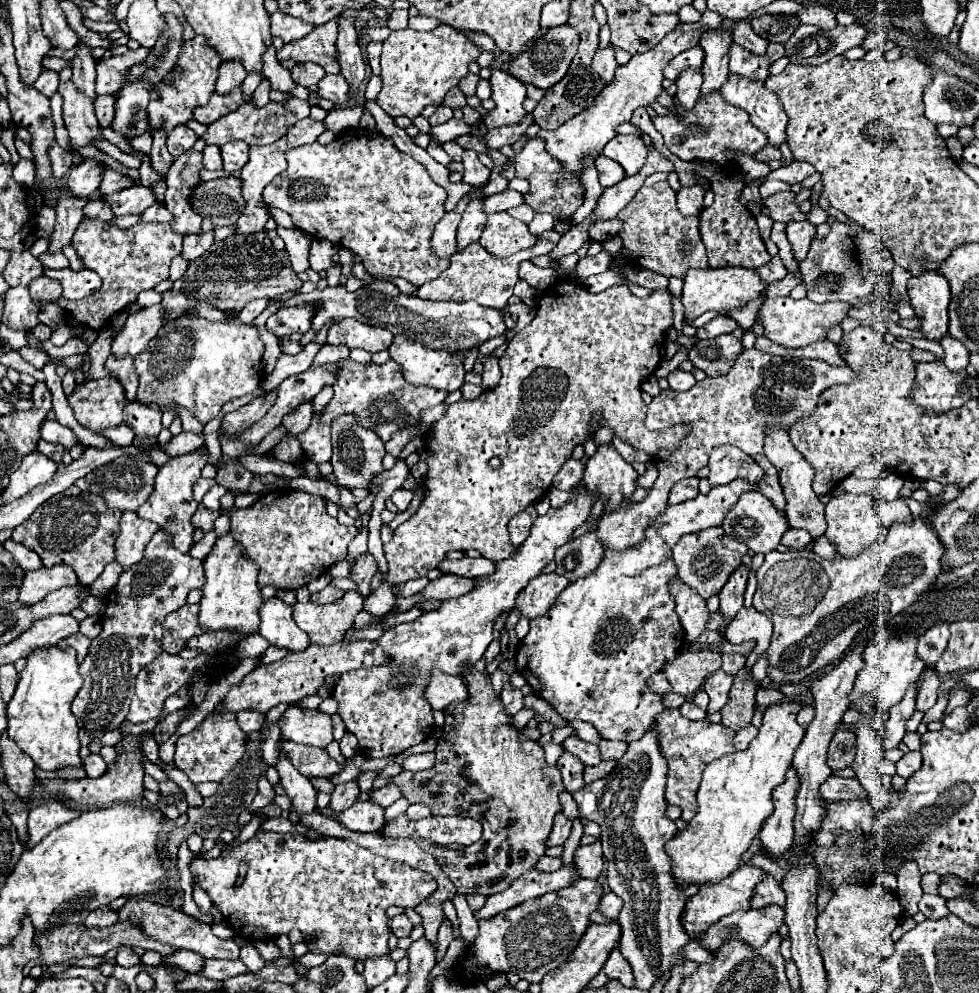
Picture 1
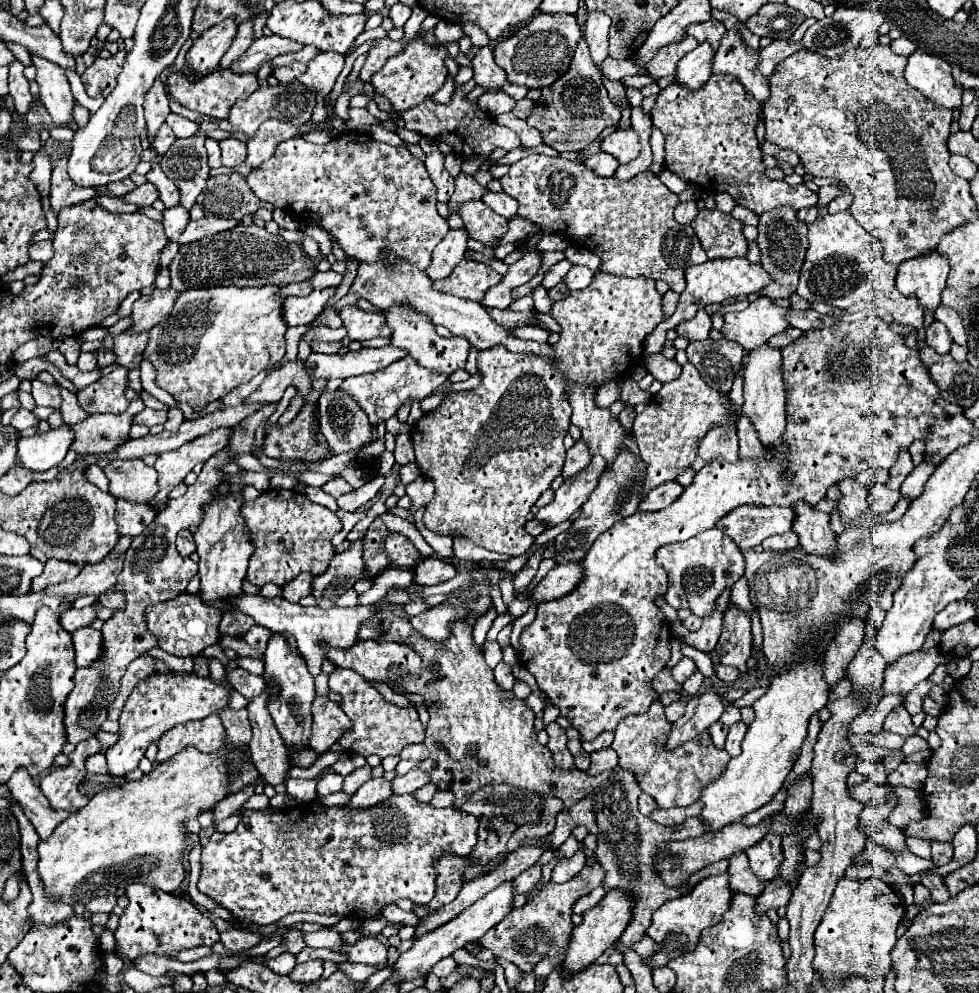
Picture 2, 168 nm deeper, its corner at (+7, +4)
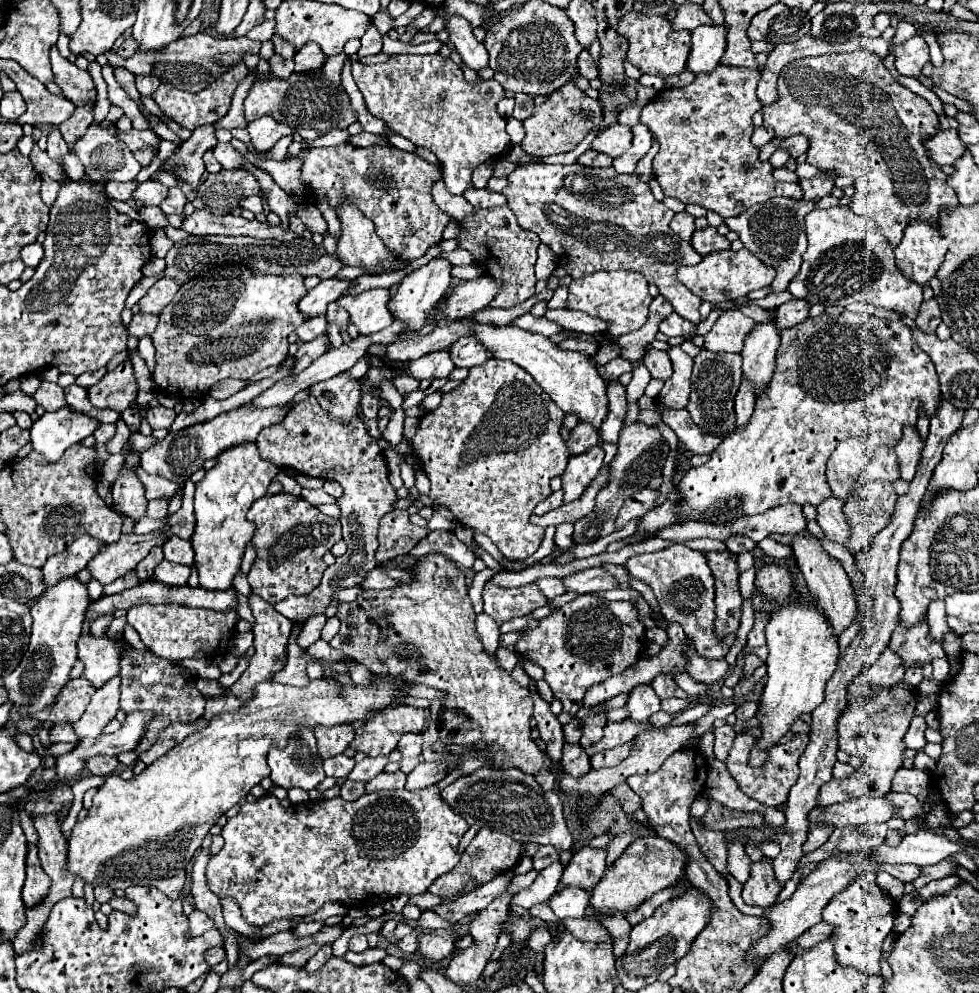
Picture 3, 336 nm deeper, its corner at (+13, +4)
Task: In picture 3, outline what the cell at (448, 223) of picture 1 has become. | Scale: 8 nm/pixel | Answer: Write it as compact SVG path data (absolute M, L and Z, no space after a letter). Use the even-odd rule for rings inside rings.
M393 54L383 64L367 66L359 60L351 60L351 64L367 110L399 136L431 150L441 162L443 180L451 194L463 194L473 188L471 172L487 158L507 152L511 140L505 132L505 118L495 110L505 92L493 78L477 86L467 84L463 70L451 58L441 58L439 54Z

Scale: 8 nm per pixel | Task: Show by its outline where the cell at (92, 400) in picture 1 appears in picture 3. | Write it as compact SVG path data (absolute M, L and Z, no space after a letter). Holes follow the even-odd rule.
M129 360L121 362L113 372L107 372L99 384L91 386L89 402L97 408L111 408L115 412L123 412L135 402L137 382L133 378L133 366Z

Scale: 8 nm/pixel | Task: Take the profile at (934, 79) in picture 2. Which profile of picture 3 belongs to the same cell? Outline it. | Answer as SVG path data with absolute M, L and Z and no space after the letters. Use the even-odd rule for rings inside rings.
M921 36L909 38L909 42L895 48L895 68L903 76L917 78L925 64L929 64L929 50Z

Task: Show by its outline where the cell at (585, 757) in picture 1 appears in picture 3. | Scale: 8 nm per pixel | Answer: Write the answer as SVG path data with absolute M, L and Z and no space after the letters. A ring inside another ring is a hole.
M565 744L563 746L561 766L571 776L581 776L581 774L587 774L591 770L589 756L583 750L583 746L579 746L579 744Z

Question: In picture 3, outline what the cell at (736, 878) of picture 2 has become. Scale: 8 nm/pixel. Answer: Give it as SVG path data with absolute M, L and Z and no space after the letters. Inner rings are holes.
M691 818L691 828L693 828L697 844L703 850L705 858L715 866L715 870L721 876L729 876L729 870L727 870L727 842L725 842L723 834L721 832L709 832L709 830L701 828L699 820L695 820L695 818Z

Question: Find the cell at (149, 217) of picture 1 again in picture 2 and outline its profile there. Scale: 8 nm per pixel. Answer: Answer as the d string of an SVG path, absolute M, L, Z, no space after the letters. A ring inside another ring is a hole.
M175 206L175 208L169 208L163 212L163 226L165 226L165 232L167 232L167 238L169 240L179 240L181 232L185 230L185 226L189 224L191 216L187 212L187 208L183 206Z

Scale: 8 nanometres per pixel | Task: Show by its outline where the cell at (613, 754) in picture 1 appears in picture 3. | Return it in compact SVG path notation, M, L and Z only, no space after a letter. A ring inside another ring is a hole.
M601 710L593 716L583 718L583 736L581 736L579 740L579 744L581 744L583 748L589 748L589 746L601 742L603 729L607 724L606 712L607 710Z

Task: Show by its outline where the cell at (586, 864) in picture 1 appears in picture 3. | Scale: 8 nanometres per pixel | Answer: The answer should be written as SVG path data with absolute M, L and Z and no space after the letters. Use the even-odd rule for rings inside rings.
M553 862L551 866L543 868L541 874L537 876L537 880L529 888L525 888L519 894L513 896L511 904L517 904L517 906L523 906L523 908L529 910L531 906L545 902L555 892L555 888L557 888L557 884L561 880L563 868L565 866L561 862Z

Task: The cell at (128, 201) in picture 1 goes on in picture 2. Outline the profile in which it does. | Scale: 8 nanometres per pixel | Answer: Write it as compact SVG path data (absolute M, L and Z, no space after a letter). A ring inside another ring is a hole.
M147 182L143 186L137 186L133 192L129 192L125 196L125 202L137 204L137 206L151 206L157 198L159 198L159 190Z

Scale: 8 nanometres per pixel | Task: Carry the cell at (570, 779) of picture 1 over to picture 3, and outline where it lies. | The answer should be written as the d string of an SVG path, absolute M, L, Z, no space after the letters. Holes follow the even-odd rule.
M531 682L529 686L531 690L531 698L533 698L533 718L535 718L535 724L539 728L539 736L543 738L545 742L545 750L547 754L559 762L561 756L563 756L563 744L565 744L565 734L563 734L563 726L559 724L557 716L553 716L549 712L549 704L535 692L535 684Z

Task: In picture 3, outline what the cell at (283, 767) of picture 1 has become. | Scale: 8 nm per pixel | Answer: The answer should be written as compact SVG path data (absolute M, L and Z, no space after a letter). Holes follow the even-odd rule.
M255 594L249 596L249 608L253 610L253 616L255 616L255 626L253 626L255 656L251 656L249 668L243 672L243 676L229 688L229 692L233 692L237 698L243 698L243 704L247 704L251 696L255 696L255 686L259 682L273 680L273 676L279 670L285 668L285 662L287 662L287 640L289 640L291 626L293 626L293 622L289 618L285 618L283 614L279 614L273 608L273 604L263 602L263 598L255 596Z

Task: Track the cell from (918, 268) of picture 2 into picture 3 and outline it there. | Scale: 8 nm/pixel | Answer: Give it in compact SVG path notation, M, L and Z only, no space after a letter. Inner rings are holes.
M915 220L895 248L895 264L907 280L927 286L943 264L945 254L947 240L939 234L939 228Z

